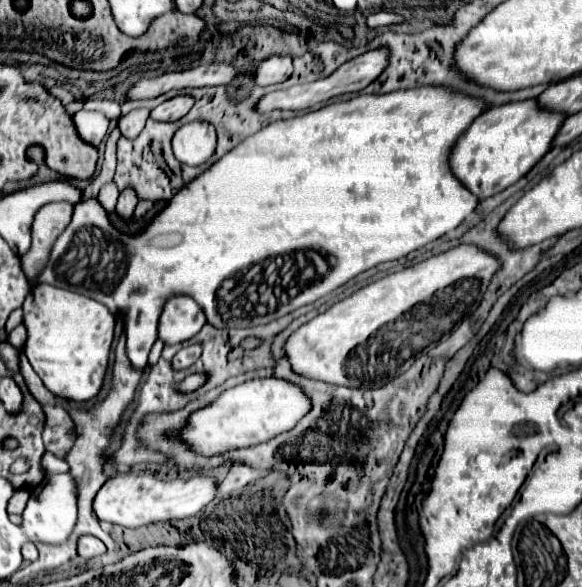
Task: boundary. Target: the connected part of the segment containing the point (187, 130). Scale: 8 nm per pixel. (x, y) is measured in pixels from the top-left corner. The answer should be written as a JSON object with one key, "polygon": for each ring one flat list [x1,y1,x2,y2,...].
{"polygon":[[209,122,183,124,171,140,175,158,189,166,199,166,207,162,215,152,215,142,215,128]]}

